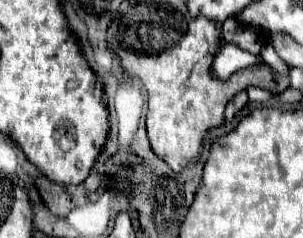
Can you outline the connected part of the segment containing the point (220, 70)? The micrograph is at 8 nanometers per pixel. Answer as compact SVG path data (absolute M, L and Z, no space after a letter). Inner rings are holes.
M225 43L219 47L219 53L213 61L213 71L219 79L227 79L231 77L237 69L241 67L249 67L249 65L255 65L255 63L261 63L263 59L255 53L249 53L249 51L243 51L239 49L237 45L231 45L231 43Z

